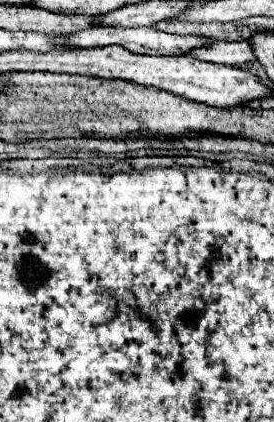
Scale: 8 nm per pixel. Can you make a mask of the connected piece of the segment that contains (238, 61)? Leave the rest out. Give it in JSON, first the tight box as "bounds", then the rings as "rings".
{"bounds":[190,42,256,66],"rings":[[[212,42],[206,48],[194,48],[190,56],[214,64],[230,64],[230,66],[242,66],[248,60],[256,58],[248,42]]]}

